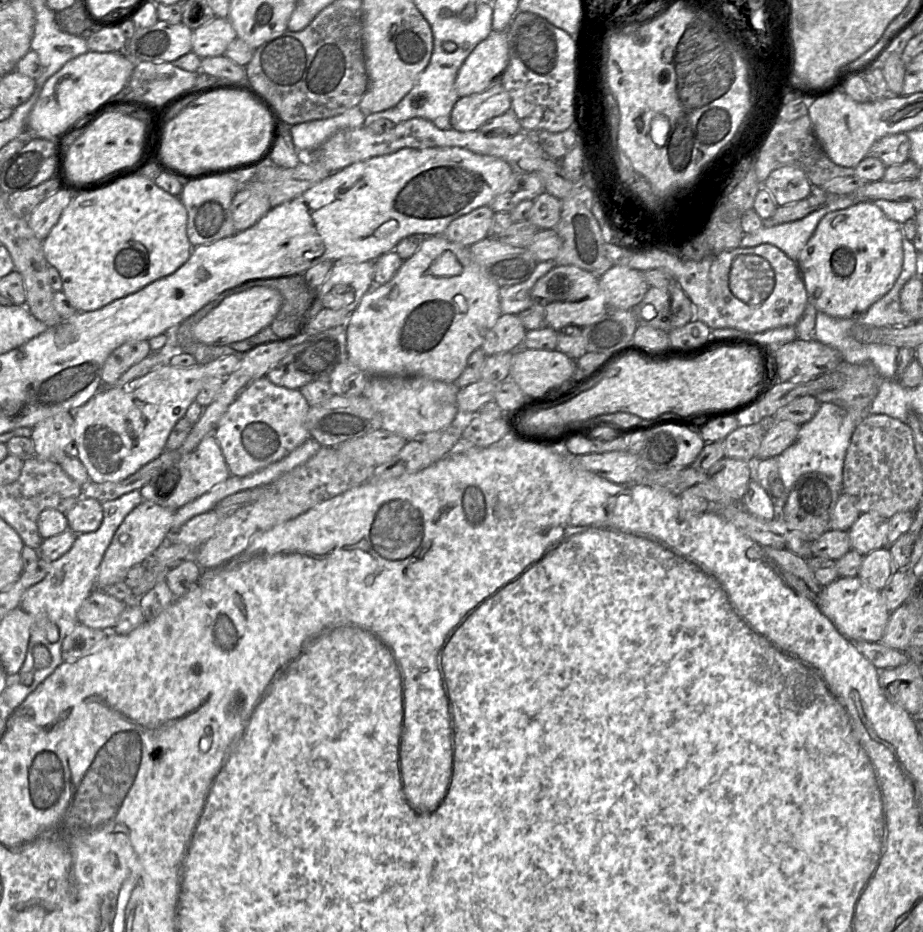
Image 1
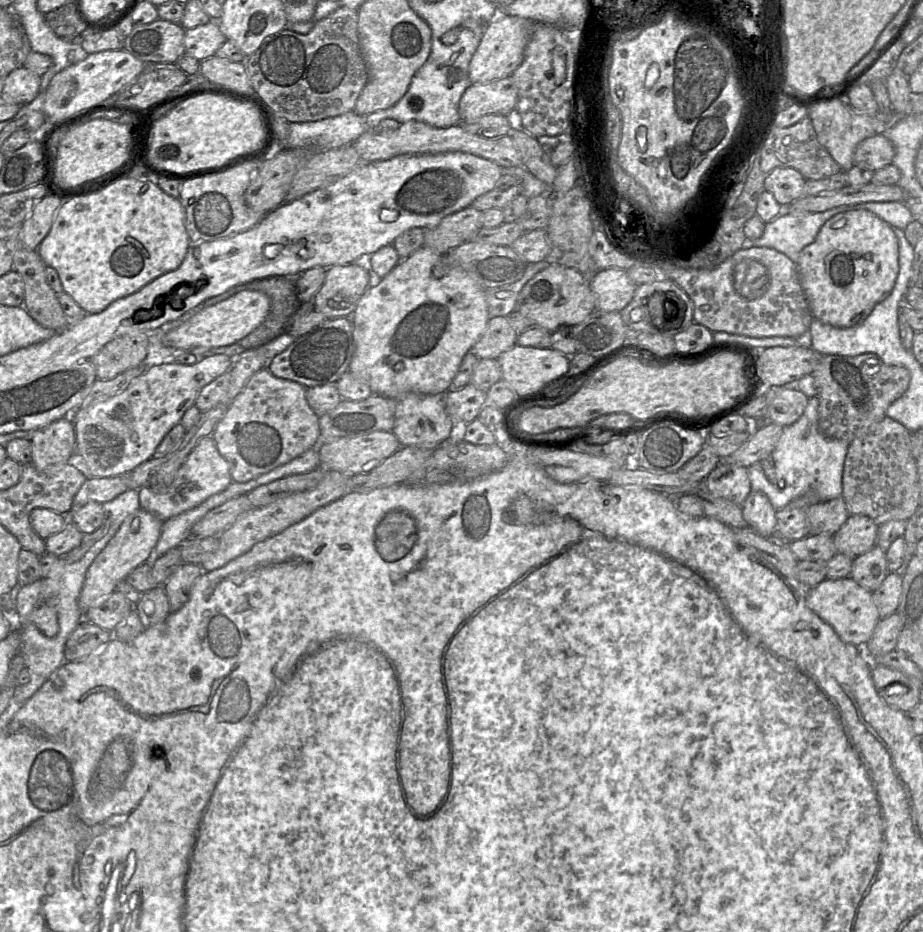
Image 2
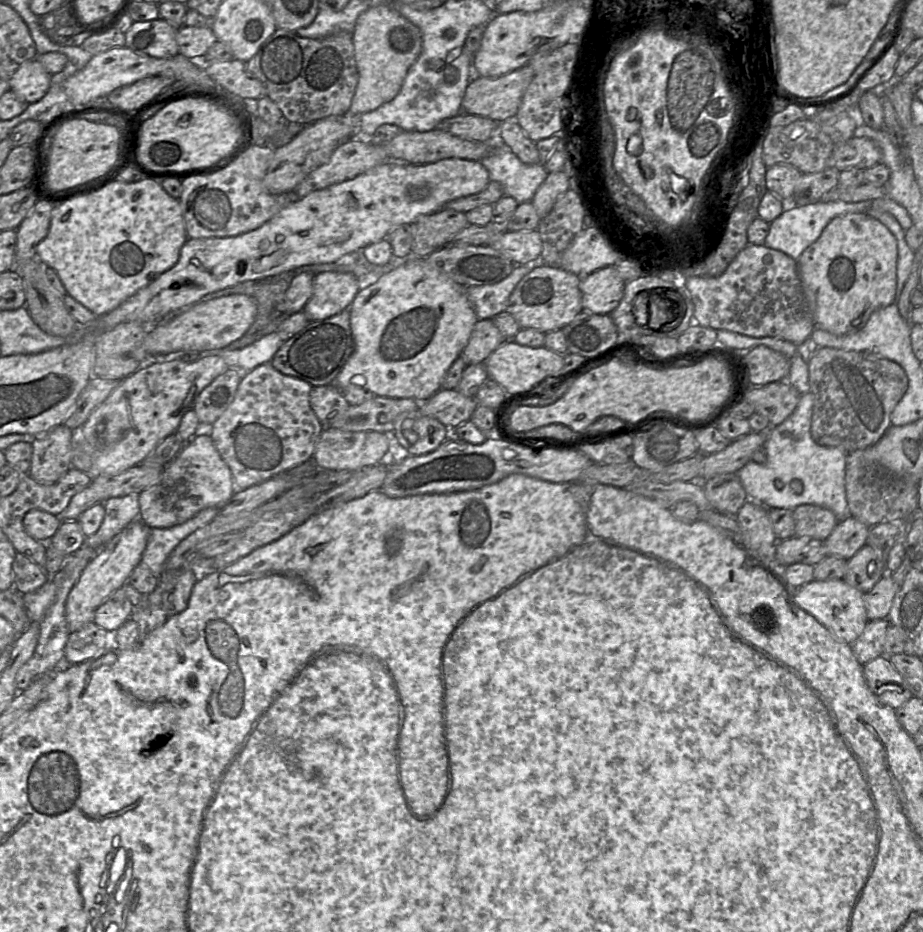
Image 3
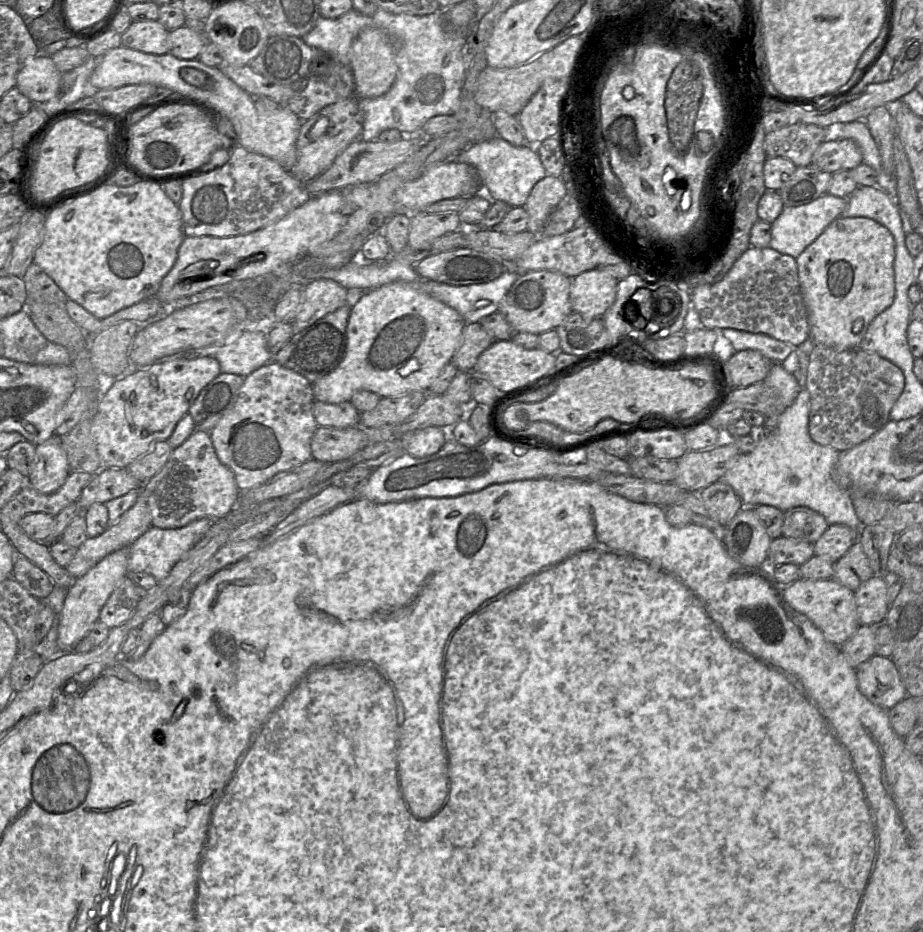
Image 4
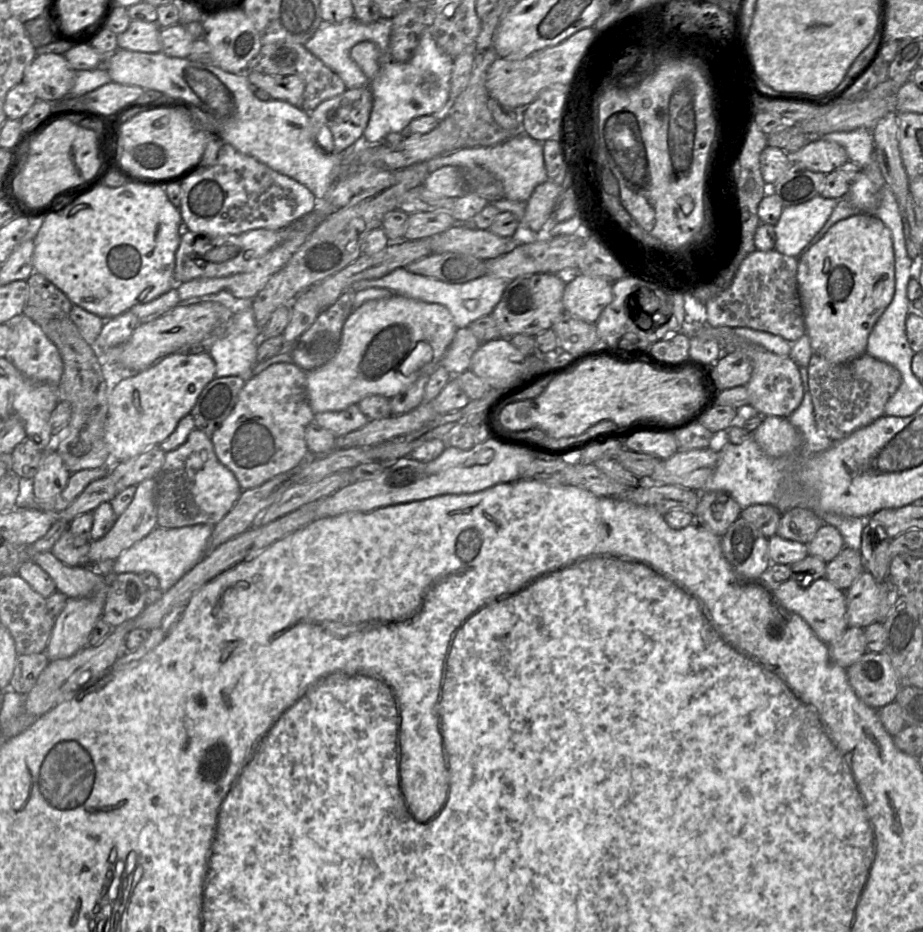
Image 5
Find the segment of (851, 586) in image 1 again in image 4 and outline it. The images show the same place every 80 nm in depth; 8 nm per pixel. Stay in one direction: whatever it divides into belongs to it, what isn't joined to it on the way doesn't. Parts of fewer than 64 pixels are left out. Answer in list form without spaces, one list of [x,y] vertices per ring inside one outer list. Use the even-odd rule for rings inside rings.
[[[799,578],[783,587],[784,601],[795,611],[805,615],[831,643],[840,646],[860,627],[854,591],[835,579],[810,580]]]

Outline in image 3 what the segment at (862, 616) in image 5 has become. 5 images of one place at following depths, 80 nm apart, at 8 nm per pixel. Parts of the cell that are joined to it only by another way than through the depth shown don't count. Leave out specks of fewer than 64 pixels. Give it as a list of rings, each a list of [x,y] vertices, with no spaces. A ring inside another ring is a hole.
[[[885,574],[870,591],[863,593],[869,621],[888,617],[899,588],[894,584],[892,578]]]

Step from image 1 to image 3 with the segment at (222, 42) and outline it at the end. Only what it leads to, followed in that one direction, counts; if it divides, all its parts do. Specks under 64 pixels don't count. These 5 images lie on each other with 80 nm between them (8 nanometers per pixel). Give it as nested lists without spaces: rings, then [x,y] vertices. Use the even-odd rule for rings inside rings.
[[[185,26],[178,28],[176,41],[179,53],[187,58],[204,57],[207,50],[217,41],[209,26]]]

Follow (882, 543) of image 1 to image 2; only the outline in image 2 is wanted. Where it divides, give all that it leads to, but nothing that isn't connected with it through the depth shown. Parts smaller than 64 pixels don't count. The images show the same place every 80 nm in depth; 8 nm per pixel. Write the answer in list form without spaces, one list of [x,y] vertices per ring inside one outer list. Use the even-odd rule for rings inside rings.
[[[851,514],[833,535],[837,553],[855,558],[867,552],[876,545],[878,527],[867,516]]]

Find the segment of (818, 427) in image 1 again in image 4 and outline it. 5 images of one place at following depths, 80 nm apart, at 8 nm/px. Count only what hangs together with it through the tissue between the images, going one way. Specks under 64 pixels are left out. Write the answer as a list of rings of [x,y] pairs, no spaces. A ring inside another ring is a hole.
[[[804,388],[777,419],[766,419],[765,425],[756,429],[759,441],[754,450],[740,454],[720,480],[733,488],[744,507],[768,505],[783,512],[808,507],[823,515],[829,525],[843,524],[860,531],[862,524],[853,508],[850,490],[841,487],[835,479],[840,452],[811,439],[809,412],[810,394]]]

